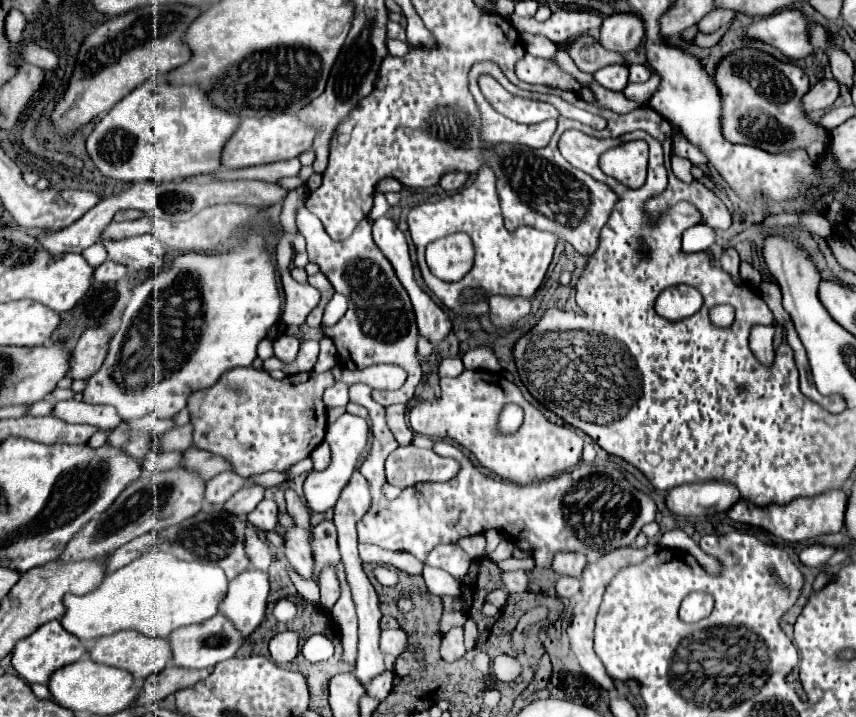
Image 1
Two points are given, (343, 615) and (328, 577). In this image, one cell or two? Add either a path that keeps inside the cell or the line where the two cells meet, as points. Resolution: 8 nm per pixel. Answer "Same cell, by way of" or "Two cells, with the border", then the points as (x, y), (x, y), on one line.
Two cells, with the border (330, 610), (332, 609), (332, 606), (334, 606), (334, 604), (338, 601), (341, 592), (335, 565)

